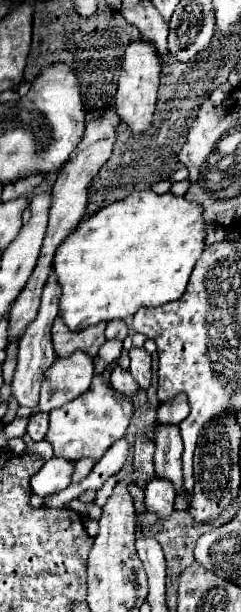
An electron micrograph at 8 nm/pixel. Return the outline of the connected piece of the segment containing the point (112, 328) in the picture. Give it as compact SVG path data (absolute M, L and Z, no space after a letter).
M122 319L120 321L108 321L106 339L126 339L126 337L128 337L128 327Z

